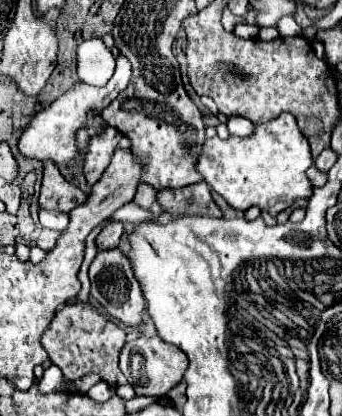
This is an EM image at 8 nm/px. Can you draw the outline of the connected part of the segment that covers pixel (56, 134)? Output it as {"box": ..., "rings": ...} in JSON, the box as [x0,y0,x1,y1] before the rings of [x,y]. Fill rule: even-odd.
{"box":[18,55,130,163],"rings":[[[124,55],[116,57],[116,71],[108,85],[104,87],[92,87],[86,83],[76,83],[70,91],[60,95],[50,107],[42,109],[30,123],[28,129],[18,139],[18,149],[26,157],[35,158],[40,161],[52,160],[56,163],[72,163],[78,159],[78,143],[76,133],[86,127],[88,113],[98,115],[106,105],[110,105],[112,99],[118,97],[118,93],[128,85],[130,81],[130,61]]]}

